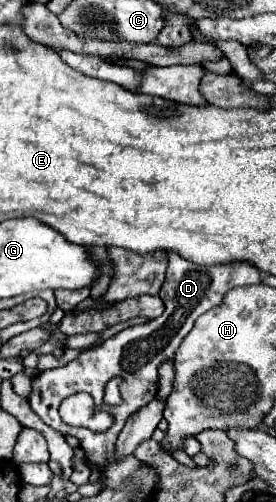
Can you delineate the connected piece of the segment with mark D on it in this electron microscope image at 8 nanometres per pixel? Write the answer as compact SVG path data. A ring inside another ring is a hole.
M172 252L168 254L168 258L170 262L168 262L168 272L166 272L166 282L160 290L160 298L166 306L162 316L150 320L148 324L126 328L114 338L108 338L104 344L80 352L80 356L72 360L70 364L56 368L56 370L40 372L32 380L32 394L28 396L32 410L54 430L76 436L86 454L86 460L90 464L100 466L102 470L106 470L110 466L110 460L114 458L114 444L126 420L156 398L158 380L160 380L158 368L162 362L174 360L174 354L180 348L182 340L192 330L194 320L200 314L208 312L210 308L218 306L230 288L252 286L260 282L260 272L256 268L250 268L250 264L226 264L226 266L206 268L206 266L190 264L188 260L182 260L182 256L174 256ZM112 378L122 378L120 394L124 402L120 406L104 406L102 402L104 386ZM78 392L88 392L90 396L94 396L96 409L106 410L108 414L114 416L114 424L106 432L92 432L86 428L78 428L62 422L58 414L60 402Z

